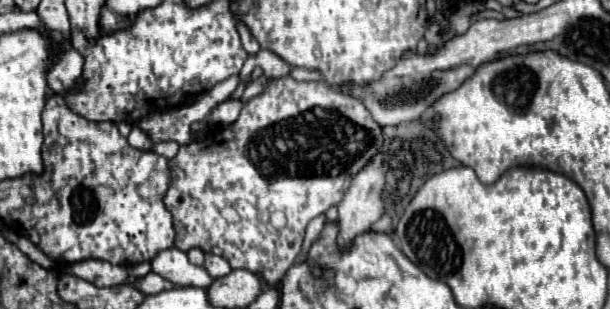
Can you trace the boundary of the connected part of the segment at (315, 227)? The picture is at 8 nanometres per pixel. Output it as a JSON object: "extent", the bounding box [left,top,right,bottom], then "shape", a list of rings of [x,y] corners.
{"extent":[298,214,326,262],"shape":[[[320,214],[320,216],[316,216],[316,218],[314,218],[314,220],[308,224],[308,230],[306,230],[306,238],[304,238],[304,246],[302,246],[302,252],[300,252],[300,256],[298,256],[298,262],[306,260],[308,248],[310,248],[310,244],[312,244],[312,242],[314,242],[314,240],[320,236],[324,222],[326,222],[326,214]]]}

